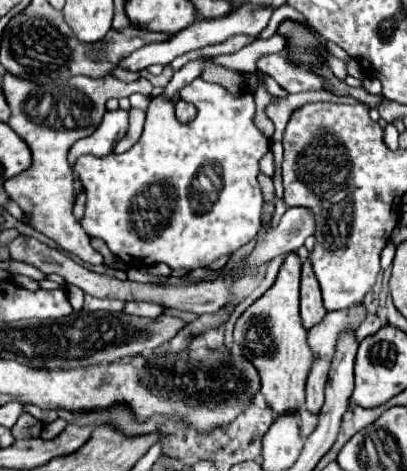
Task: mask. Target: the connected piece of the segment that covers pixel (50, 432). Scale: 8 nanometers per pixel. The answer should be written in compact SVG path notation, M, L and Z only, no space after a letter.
M56 419L54 423L50 423L50 425L44 427L42 439L54 439L54 437L58 437L64 431L64 427L66 427L66 423L62 419Z

